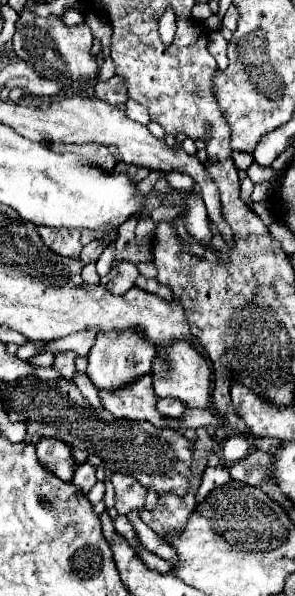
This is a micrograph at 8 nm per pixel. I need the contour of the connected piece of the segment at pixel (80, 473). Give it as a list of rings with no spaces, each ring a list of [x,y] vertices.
[[[79,464],[79,466],[75,468],[75,476],[73,476],[71,482],[79,488],[81,496],[87,496],[89,490],[97,484],[97,478],[95,478],[95,466]]]

